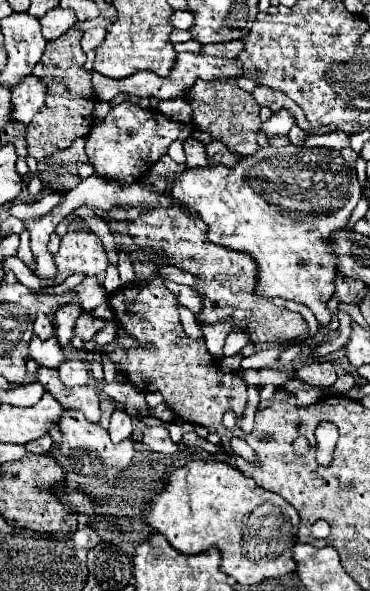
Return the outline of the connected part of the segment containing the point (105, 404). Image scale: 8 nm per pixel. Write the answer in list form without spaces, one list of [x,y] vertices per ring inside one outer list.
[[[102,398],[102,400],[100,400],[100,410],[102,410],[100,426],[107,429],[108,422],[110,422],[110,414],[112,414],[112,410],[114,410],[114,404],[112,404],[112,400],[110,400],[110,398]]]

